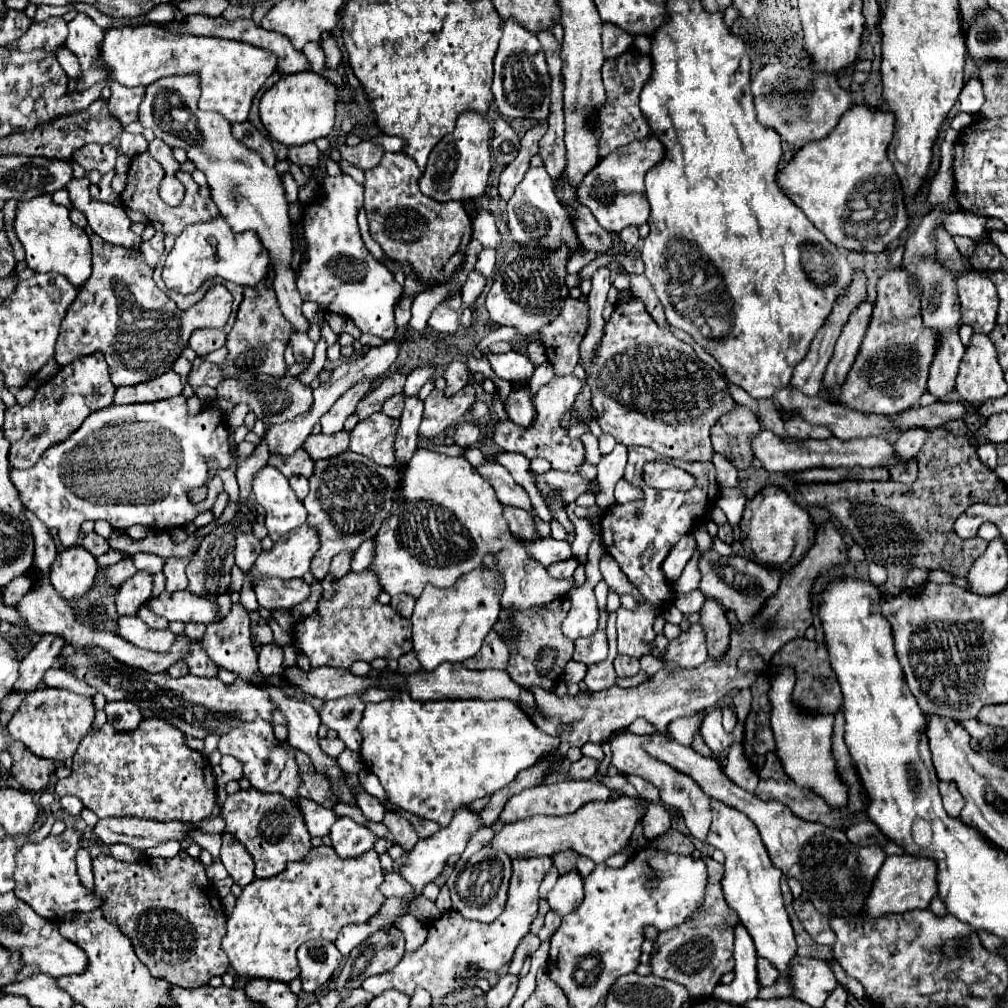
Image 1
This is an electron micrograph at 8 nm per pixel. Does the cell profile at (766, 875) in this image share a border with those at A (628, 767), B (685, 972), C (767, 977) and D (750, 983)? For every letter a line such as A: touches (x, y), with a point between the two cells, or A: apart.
A: touches (711, 819)
B: touches (724, 897)
C: touches (774, 966)
D: touches (751, 937)

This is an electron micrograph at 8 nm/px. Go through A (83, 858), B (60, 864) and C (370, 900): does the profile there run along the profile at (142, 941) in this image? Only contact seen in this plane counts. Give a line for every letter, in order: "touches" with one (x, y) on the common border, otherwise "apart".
A: touches (93, 873)
B: touches (97, 897)
C: touches (221, 942)

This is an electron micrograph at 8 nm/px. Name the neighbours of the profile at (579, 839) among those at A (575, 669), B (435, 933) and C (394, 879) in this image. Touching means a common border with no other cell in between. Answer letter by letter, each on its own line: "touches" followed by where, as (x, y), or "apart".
A: apart
B: touches (532, 857)
C: apart

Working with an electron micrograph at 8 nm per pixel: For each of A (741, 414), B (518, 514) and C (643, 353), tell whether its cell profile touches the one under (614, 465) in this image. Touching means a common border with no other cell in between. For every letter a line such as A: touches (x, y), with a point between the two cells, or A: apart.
A: apart
B: apart
C: touches (622, 443)

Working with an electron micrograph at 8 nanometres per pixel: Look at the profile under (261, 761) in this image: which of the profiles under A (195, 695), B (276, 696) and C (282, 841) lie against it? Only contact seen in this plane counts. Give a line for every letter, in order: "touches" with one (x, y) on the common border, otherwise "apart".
A: touches (244, 721)
B: touches (292, 745)
C: touches (272, 793)

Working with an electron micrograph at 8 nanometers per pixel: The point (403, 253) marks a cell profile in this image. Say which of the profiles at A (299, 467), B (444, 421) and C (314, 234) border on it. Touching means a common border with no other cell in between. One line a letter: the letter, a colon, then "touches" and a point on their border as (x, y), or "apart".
A: apart
B: apart
C: touches (363, 195)

